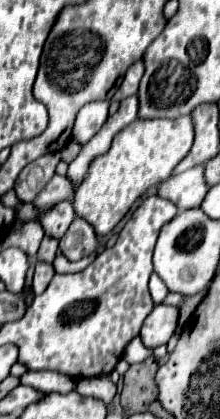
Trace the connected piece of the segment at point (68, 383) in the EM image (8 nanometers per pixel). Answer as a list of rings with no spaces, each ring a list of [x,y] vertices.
[[[25,372],[21,376],[21,384],[27,384],[43,394],[47,392],[69,392],[69,390],[75,390],[75,380],[69,378],[69,376],[63,376],[59,372]]]

